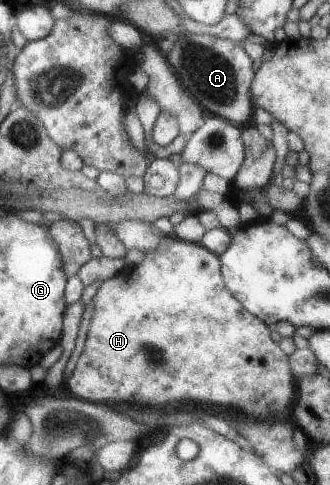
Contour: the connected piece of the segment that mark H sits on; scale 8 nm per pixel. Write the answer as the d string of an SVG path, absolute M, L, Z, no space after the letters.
M174 235L168 237L163 247L151 253L143 253L143 259L133 267L126 267L113 278L103 280L97 287L97 291L92 298L93 316L90 321L90 329L87 330L85 346L76 368L73 369L71 377L67 379L66 385L73 397L89 401L90 403L113 405L139 405L139 407L149 408L169 408L169 403L181 403L181 401L191 401L191 403L202 403L204 405L218 405L227 409L235 409L246 417L257 419L257 421L273 421L273 419L286 420L290 414L290 408L294 403L296 380L291 373L288 357L278 347L271 335L271 329L259 321L240 305L237 299L225 288L220 273L220 261L211 251L205 249L200 244L178 239Z

